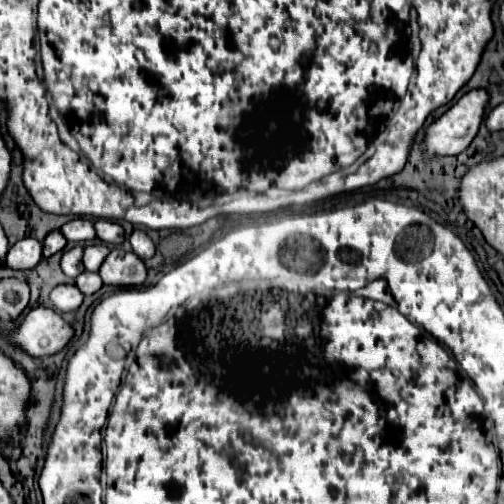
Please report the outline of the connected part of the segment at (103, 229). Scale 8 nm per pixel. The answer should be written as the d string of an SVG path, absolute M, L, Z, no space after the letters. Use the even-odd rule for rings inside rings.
M97 220L95 230L97 230L97 238L101 238L105 244L119 246L119 244L125 242L123 228L113 220Z

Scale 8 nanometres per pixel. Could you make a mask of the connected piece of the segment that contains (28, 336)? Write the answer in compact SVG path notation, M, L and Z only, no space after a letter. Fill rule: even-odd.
M47 306L33 308L23 324L11 334L11 342L19 344L31 356L51 356L67 346L75 330L59 312Z

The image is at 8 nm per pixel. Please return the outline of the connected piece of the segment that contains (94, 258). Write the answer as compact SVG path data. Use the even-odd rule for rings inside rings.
M91 244L85 248L85 256L83 256L83 264L87 270L91 272L97 272L99 266L103 264L103 260L107 258L109 254L109 248L105 244Z

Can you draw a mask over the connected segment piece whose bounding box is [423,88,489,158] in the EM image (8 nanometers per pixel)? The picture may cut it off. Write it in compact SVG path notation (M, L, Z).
M475 88L475 90L467 92L467 94L463 94L437 122L433 122L429 126L429 130L425 134L425 146L423 146L425 156L431 158L431 156L455 156L455 154L461 154L471 144L475 134L479 132L487 102L489 102L489 92L485 88Z

